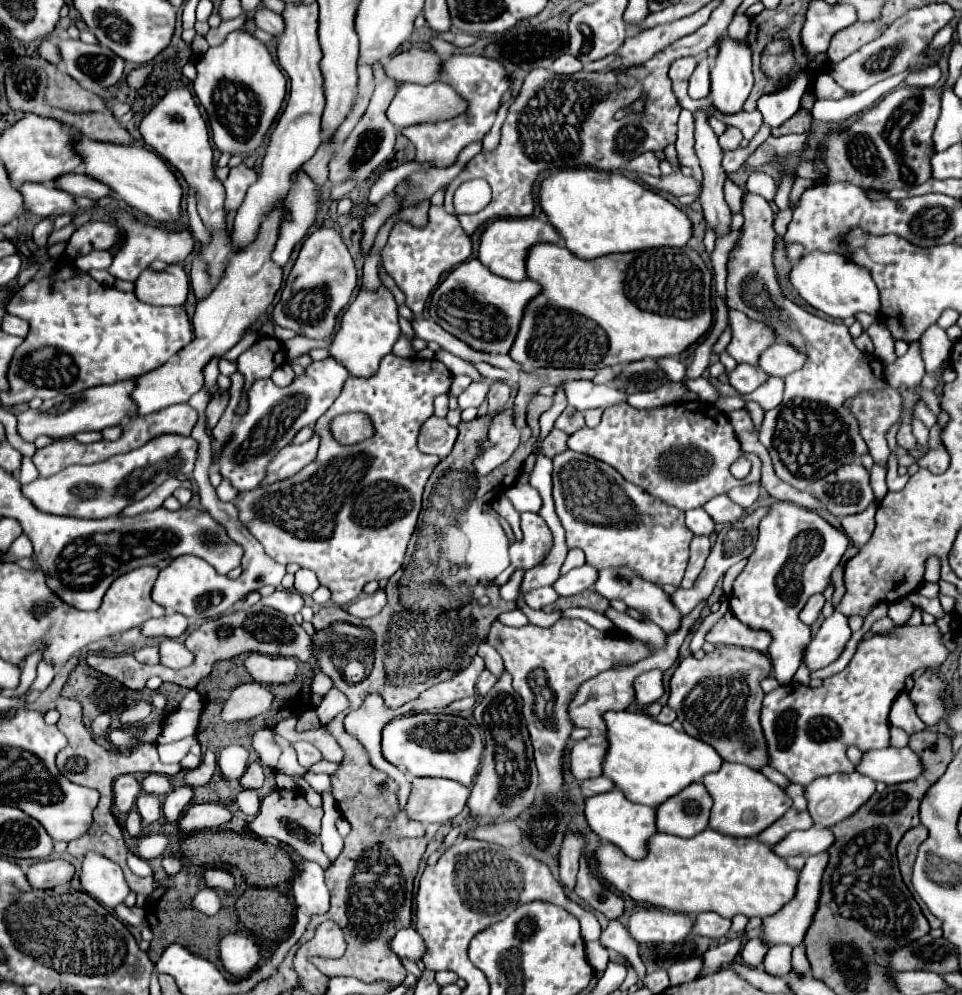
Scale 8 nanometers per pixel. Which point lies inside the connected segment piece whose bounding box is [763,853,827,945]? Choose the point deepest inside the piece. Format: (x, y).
(789, 926)

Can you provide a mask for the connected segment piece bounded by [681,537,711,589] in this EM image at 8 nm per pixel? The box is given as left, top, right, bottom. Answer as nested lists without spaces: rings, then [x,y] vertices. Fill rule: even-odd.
[[[693,537],[693,541],[691,541],[689,567],[687,567],[687,573],[685,573],[683,583],[681,583],[683,589],[689,589],[689,587],[695,583],[697,575],[701,573],[701,569],[703,569],[703,565],[705,565],[705,559],[707,559],[707,555],[709,555],[709,549],[711,549],[709,537]]]

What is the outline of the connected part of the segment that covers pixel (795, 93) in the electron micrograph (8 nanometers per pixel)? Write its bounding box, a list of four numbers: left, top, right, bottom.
[757,73,815,127]

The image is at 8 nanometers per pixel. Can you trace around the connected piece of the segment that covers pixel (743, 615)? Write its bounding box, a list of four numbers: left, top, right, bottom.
[729,501,849,685]

